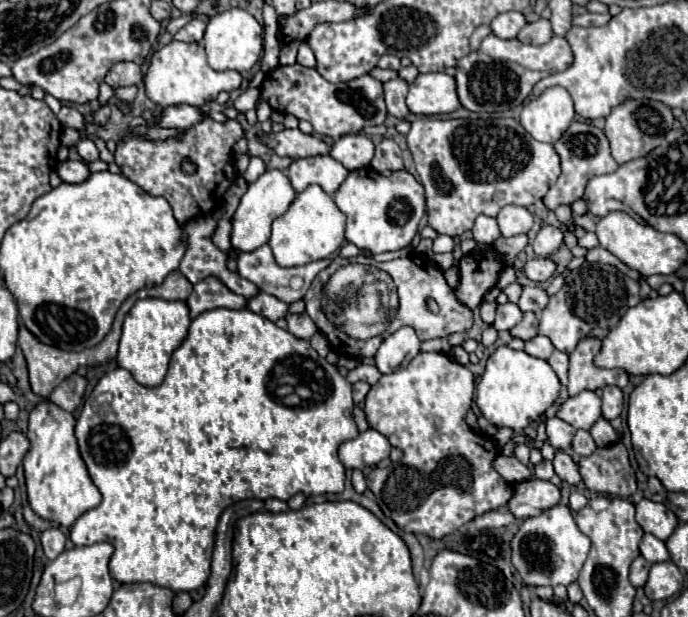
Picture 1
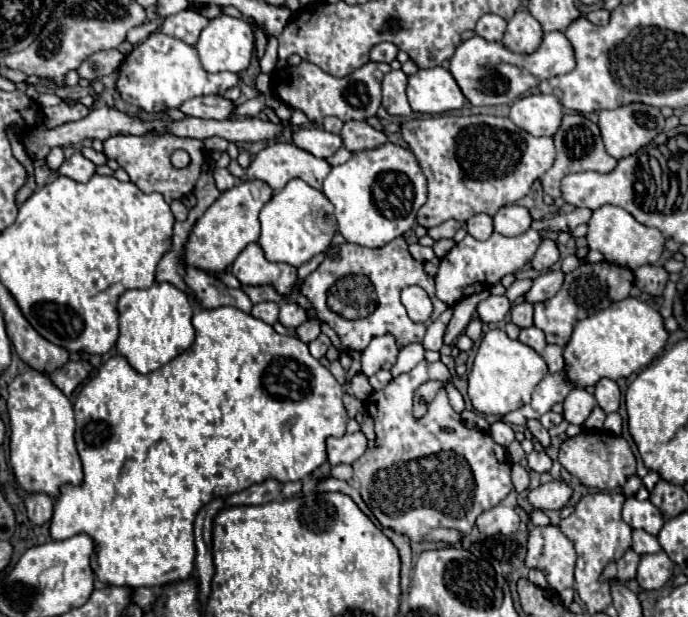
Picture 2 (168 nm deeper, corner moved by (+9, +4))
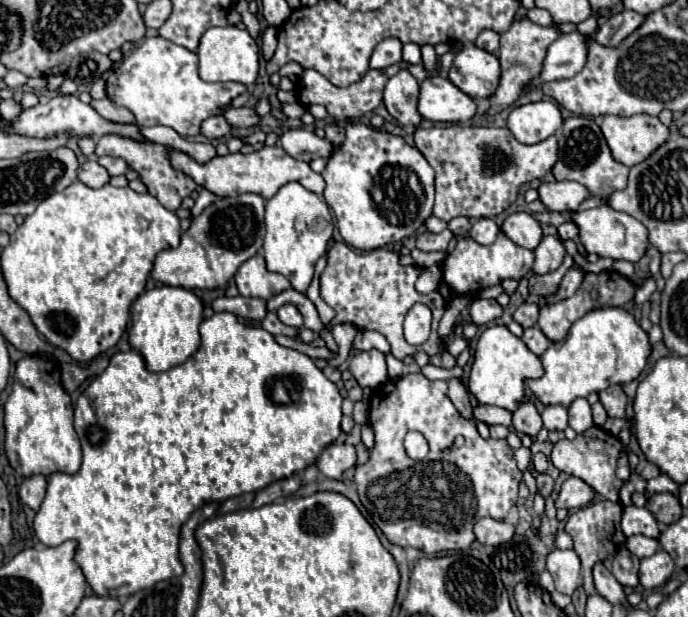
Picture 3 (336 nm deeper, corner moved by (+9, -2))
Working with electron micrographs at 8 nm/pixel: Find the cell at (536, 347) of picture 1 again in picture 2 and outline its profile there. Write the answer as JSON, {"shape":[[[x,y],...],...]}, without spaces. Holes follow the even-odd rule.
{"shape":[[[527,327],[527,329],[521,329],[519,341],[521,341],[521,343],[525,343],[525,345],[529,345],[531,349],[535,349],[537,353],[541,353],[541,351],[545,349],[545,345],[547,345],[543,331],[541,331],[541,329],[537,329],[537,327]]]}

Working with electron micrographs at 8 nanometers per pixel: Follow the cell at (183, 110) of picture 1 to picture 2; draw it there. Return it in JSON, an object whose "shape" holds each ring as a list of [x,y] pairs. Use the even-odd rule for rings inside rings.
{"shape":[[[205,95],[185,101],[179,111],[183,111],[189,117],[201,117],[201,119],[227,119],[233,111],[233,103],[223,99],[221,95]]]}

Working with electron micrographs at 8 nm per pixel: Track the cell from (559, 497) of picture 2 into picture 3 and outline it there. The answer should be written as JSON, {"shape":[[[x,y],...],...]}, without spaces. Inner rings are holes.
{"shape":[[[569,477],[563,483],[555,505],[563,507],[563,509],[579,509],[579,507],[587,505],[593,497],[595,497],[595,491],[585,481],[581,481],[577,477]]]}

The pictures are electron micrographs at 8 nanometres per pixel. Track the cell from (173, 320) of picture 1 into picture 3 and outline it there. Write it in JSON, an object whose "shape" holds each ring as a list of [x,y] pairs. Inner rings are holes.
{"shape":[[[155,287],[151,291],[145,291],[139,295],[131,307],[131,331],[129,331],[129,343],[143,355],[147,369],[149,371],[169,371],[175,365],[185,363],[201,345],[201,335],[199,335],[199,323],[203,321],[203,303],[201,299],[183,287]]]}

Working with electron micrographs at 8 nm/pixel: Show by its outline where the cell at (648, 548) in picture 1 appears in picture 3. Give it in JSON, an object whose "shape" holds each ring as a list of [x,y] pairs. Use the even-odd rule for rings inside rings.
{"shape":[[[633,535],[627,539],[627,549],[639,559],[643,559],[643,557],[651,557],[659,549],[659,541],[645,535]]]}

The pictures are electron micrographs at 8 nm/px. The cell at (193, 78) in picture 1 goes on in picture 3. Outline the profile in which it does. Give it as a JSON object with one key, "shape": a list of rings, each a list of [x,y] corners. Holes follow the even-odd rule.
{"shape":[[[145,37],[125,57],[125,63],[111,73],[105,91],[115,105],[127,107],[135,115],[139,127],[167,125],[181,137],[195,137],[201,133],[199,129],[205,119],[225,111],[237,95],[247,91],[241,83],[205,83],[197,69],[197,53],[163,37]]]}

